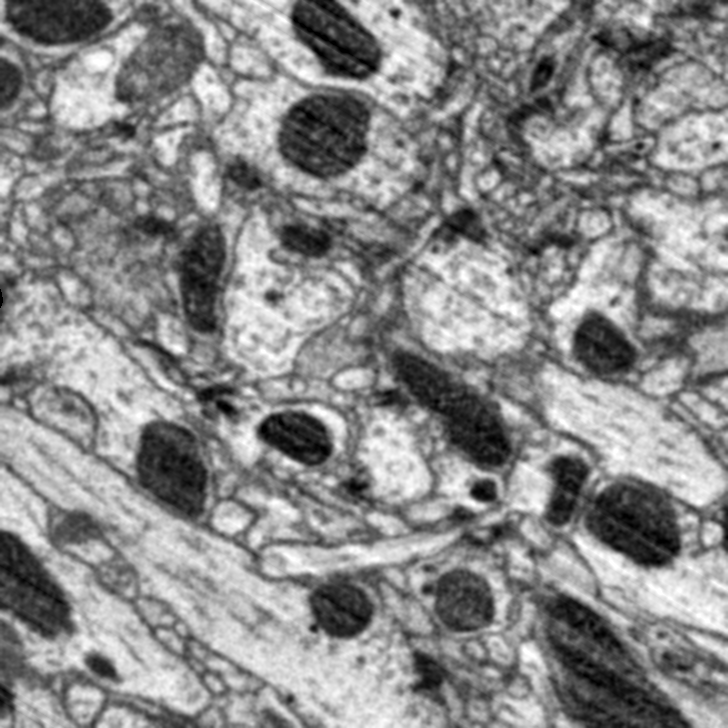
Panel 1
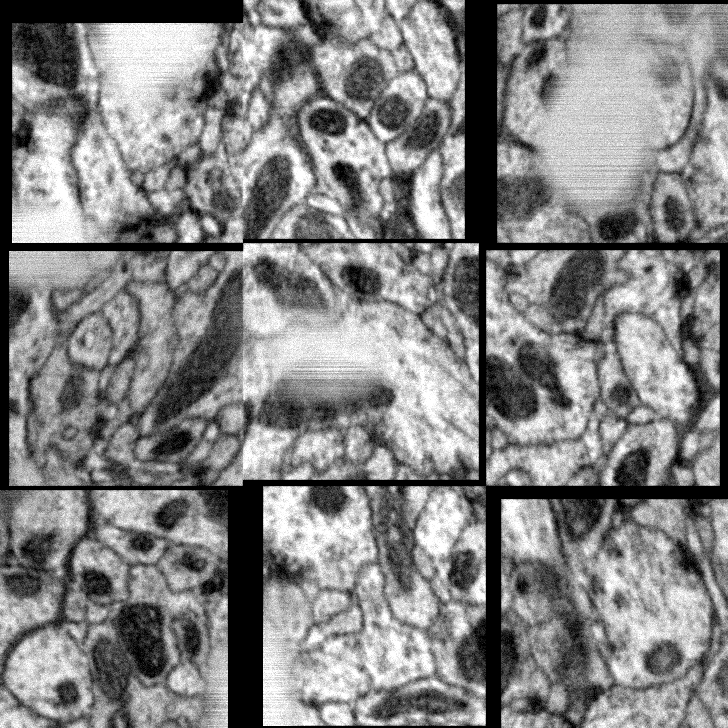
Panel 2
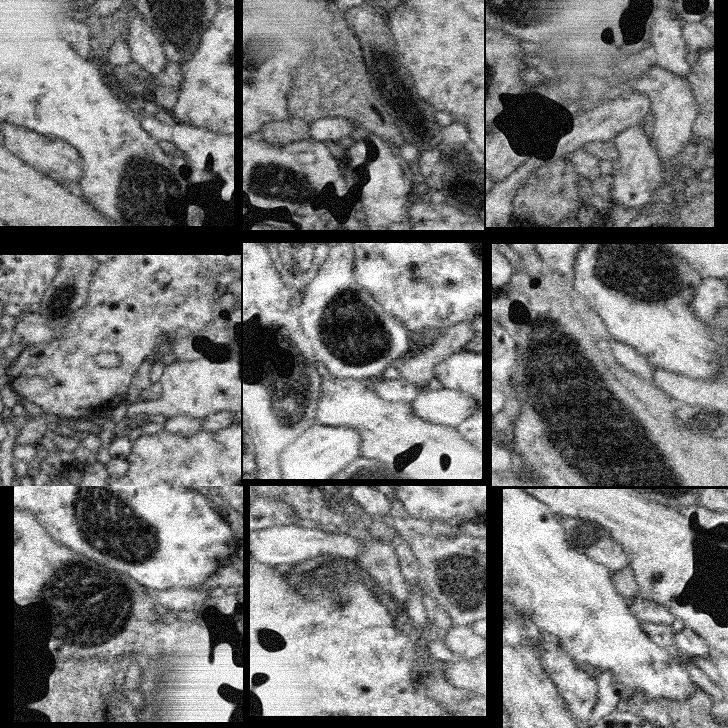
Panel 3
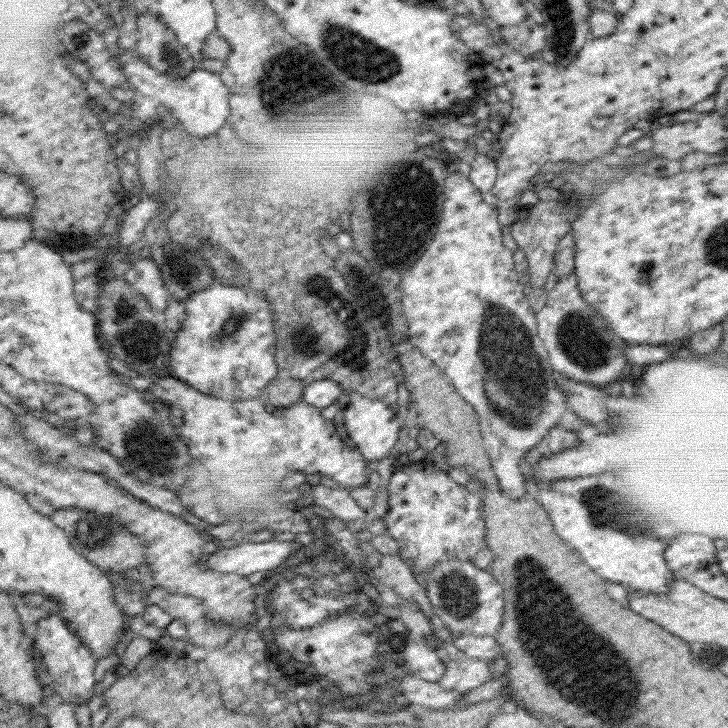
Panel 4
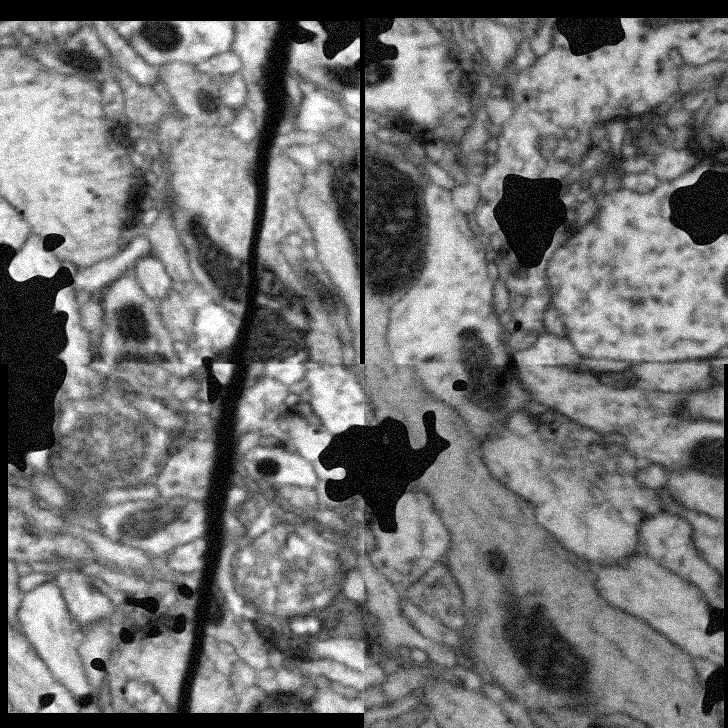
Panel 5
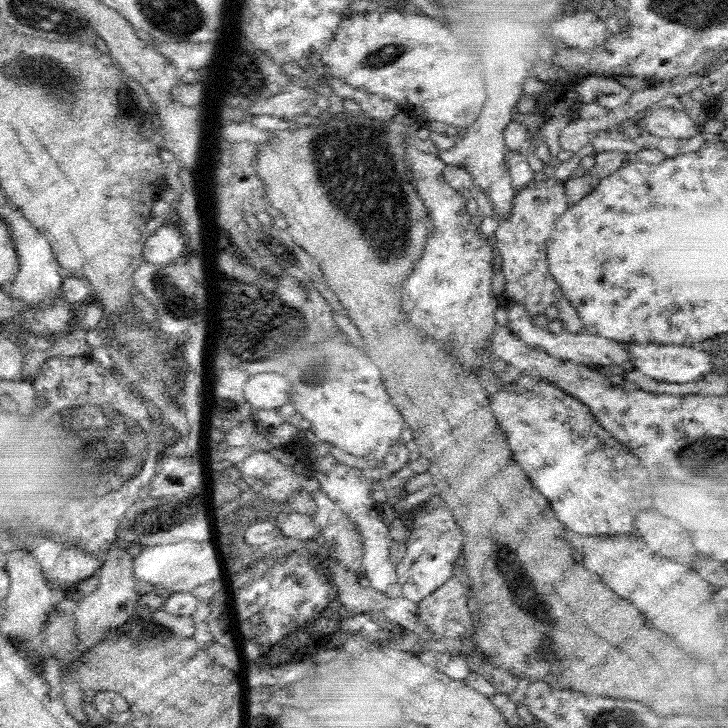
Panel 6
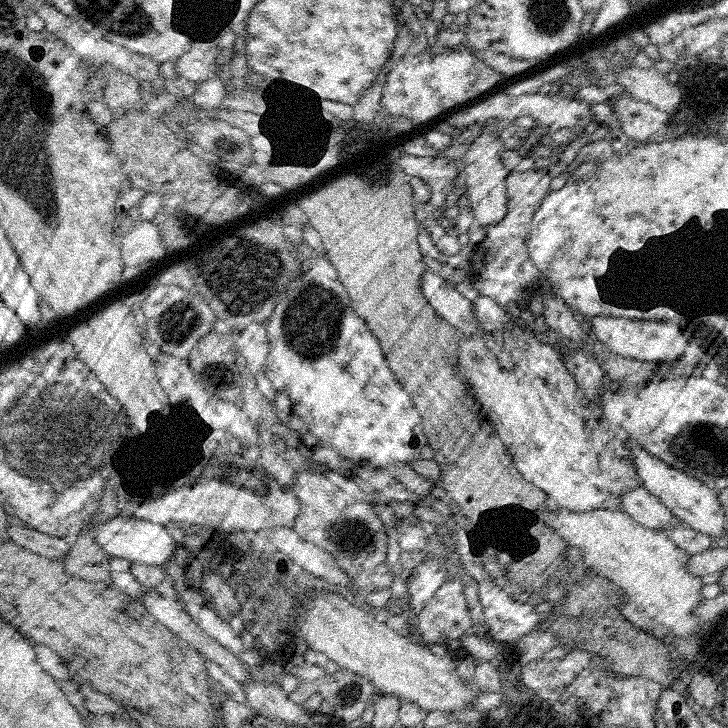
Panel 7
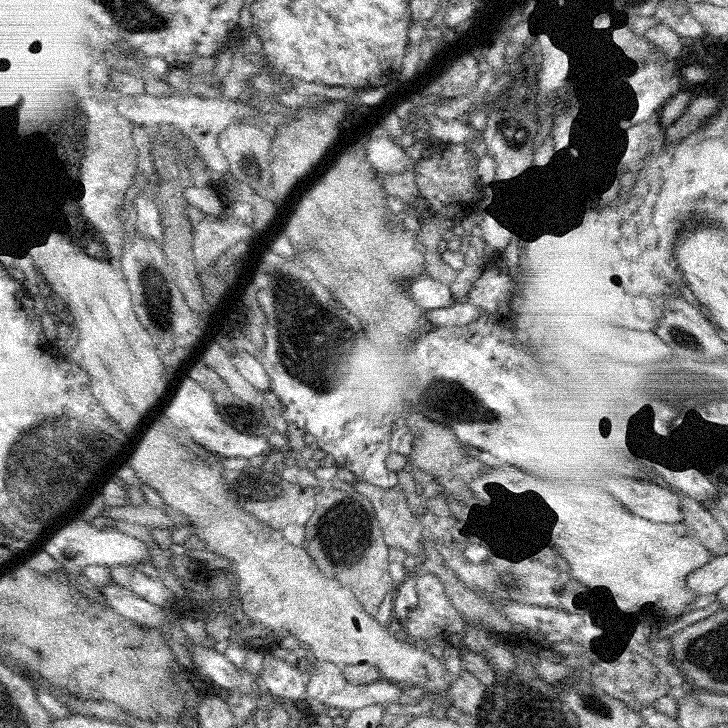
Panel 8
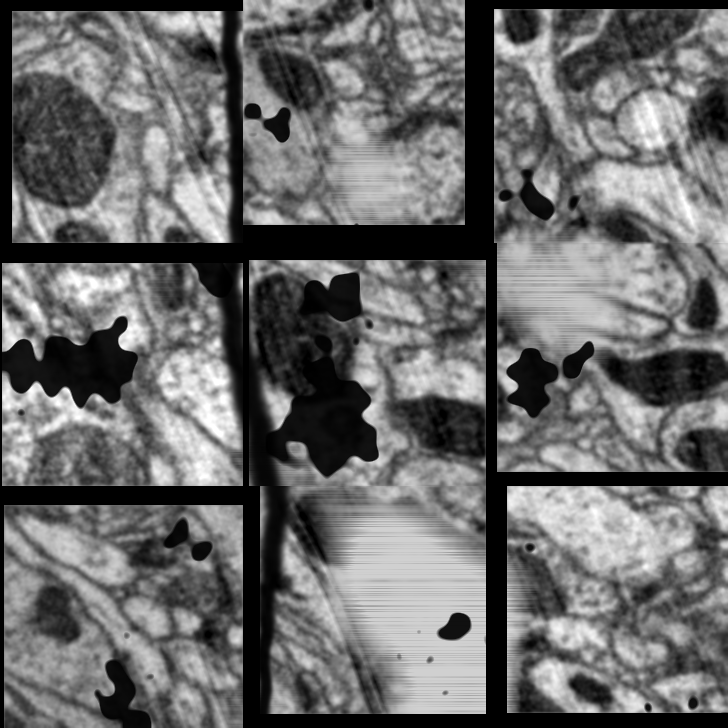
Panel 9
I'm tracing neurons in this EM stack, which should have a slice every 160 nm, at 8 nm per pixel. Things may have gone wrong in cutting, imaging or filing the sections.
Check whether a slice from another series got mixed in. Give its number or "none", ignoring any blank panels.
2

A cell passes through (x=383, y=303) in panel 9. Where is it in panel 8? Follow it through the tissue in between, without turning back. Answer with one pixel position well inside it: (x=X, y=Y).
(x=436, y=297)

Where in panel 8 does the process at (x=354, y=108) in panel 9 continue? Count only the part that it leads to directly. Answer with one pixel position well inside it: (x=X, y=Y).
(x=389, y=159)

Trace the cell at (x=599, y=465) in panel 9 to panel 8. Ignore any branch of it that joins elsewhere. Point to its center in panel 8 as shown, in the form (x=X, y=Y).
(x=655, y=503)

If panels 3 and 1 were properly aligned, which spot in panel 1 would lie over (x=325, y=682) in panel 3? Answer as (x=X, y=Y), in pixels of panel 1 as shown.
(x=318, y=694)

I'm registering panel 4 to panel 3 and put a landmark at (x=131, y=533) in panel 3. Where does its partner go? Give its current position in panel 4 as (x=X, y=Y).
(x=368, y=54)

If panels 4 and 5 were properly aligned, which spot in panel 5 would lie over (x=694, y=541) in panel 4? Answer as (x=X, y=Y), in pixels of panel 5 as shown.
(x=685, y=526)

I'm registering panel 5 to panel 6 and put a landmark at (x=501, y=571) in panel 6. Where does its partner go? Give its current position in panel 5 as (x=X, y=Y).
(x=484, y=570)

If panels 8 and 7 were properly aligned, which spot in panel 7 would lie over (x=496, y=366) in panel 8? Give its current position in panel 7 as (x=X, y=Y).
(x=514, y=375)

